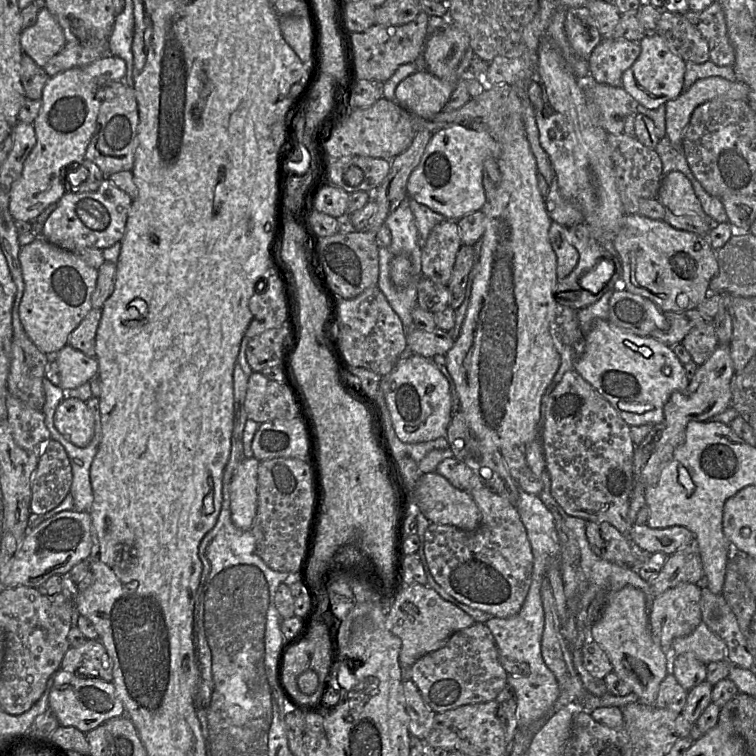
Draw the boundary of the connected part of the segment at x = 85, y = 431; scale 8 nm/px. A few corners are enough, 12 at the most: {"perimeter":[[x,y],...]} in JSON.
{"perimeter":[[65,397],[54,425],[73,445],[86,447],[94,417],[86,402]]}

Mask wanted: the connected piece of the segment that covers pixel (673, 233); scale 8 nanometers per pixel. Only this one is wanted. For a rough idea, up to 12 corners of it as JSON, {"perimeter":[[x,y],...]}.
{"perimeter":[[624,215],[613,246],[625,289],[696,309],[716,249],[663,220]]}

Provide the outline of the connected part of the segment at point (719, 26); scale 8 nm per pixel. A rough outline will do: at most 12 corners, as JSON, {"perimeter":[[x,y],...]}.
{"perimeter":[[721,5],[683,16],[707,41],[709,60],[733,66]]}

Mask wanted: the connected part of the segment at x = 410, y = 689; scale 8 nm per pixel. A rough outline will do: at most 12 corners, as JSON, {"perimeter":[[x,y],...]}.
{"perimeter":[[412,680],[403,682],[409,732],[425,740],[437,713]]}

